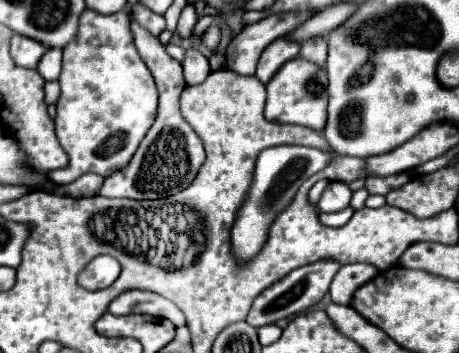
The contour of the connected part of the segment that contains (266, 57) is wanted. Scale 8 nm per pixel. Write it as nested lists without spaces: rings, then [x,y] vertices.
[[[280,37],[276,41],[272,41],[264,53],[260,55],[260,61],[258,61],[258,69],[256,69],[256,77],[266,85],[272,75],[276,73],[276,69],[280,69],[280,65],[284,65],[286,61],[290,61],[292,57],[296,57],[300,53],[300,45],[286,39],[286,37]]]

